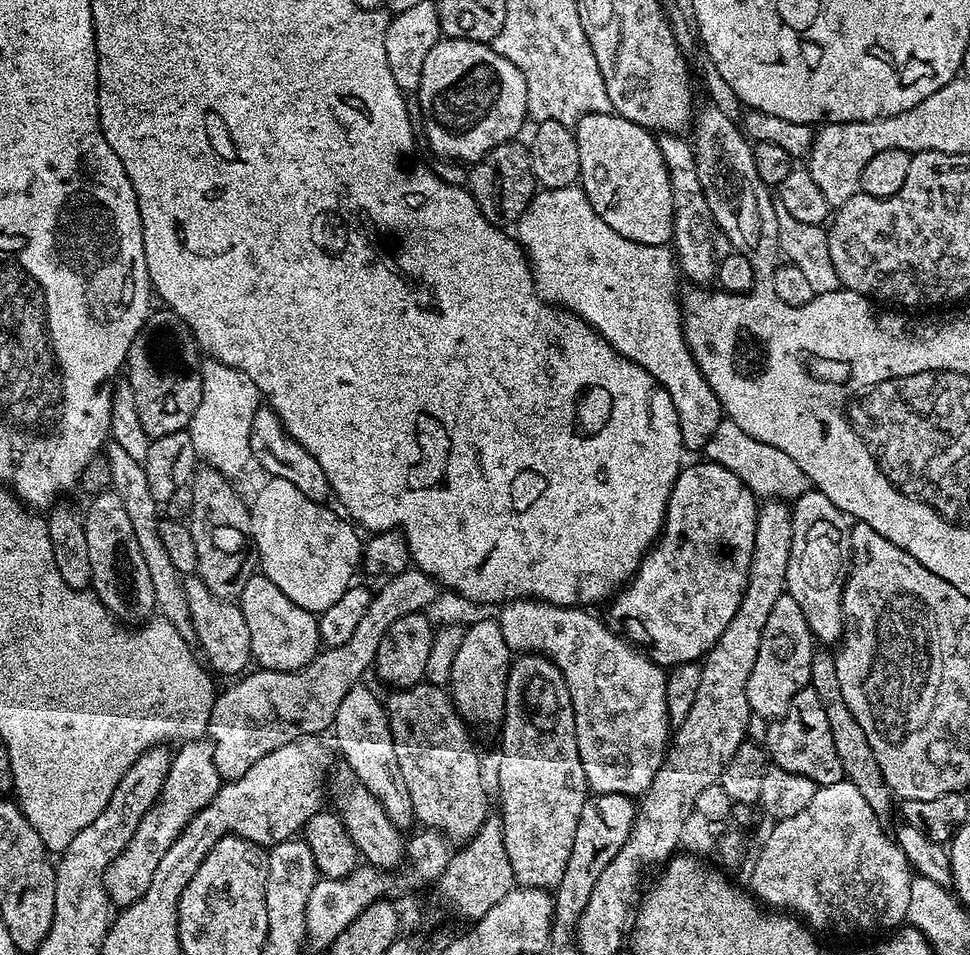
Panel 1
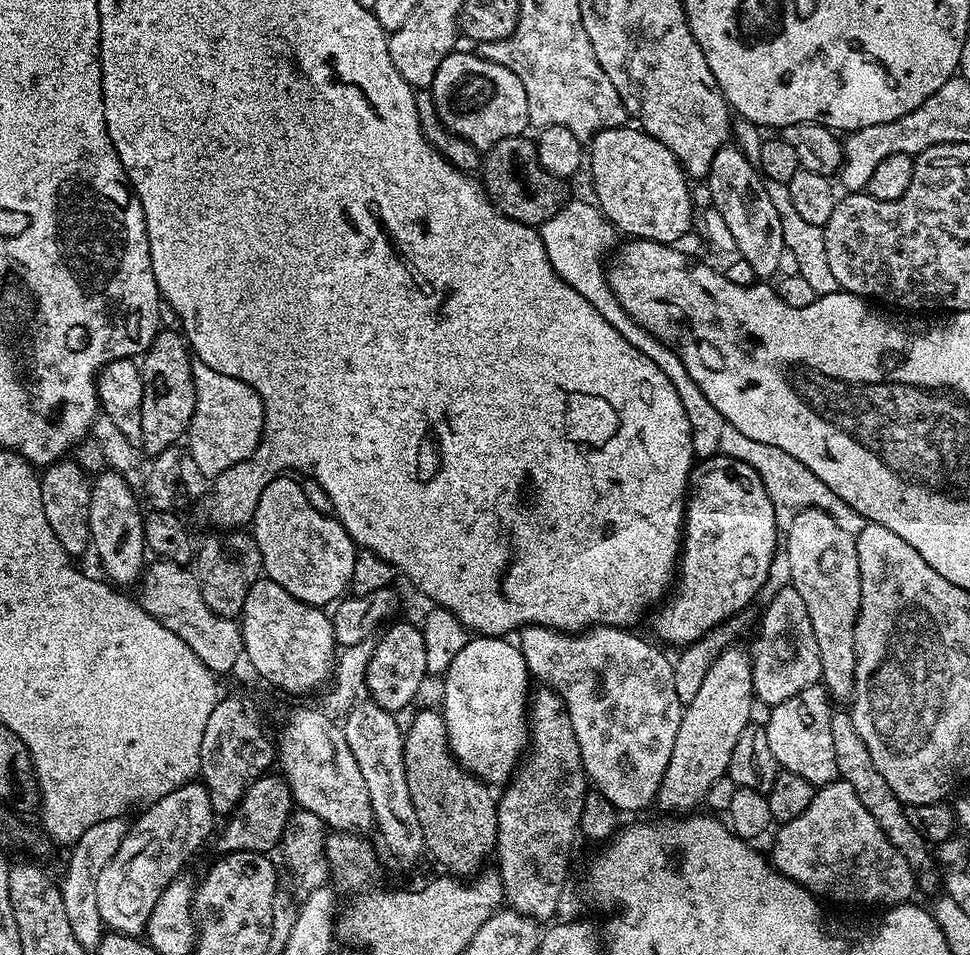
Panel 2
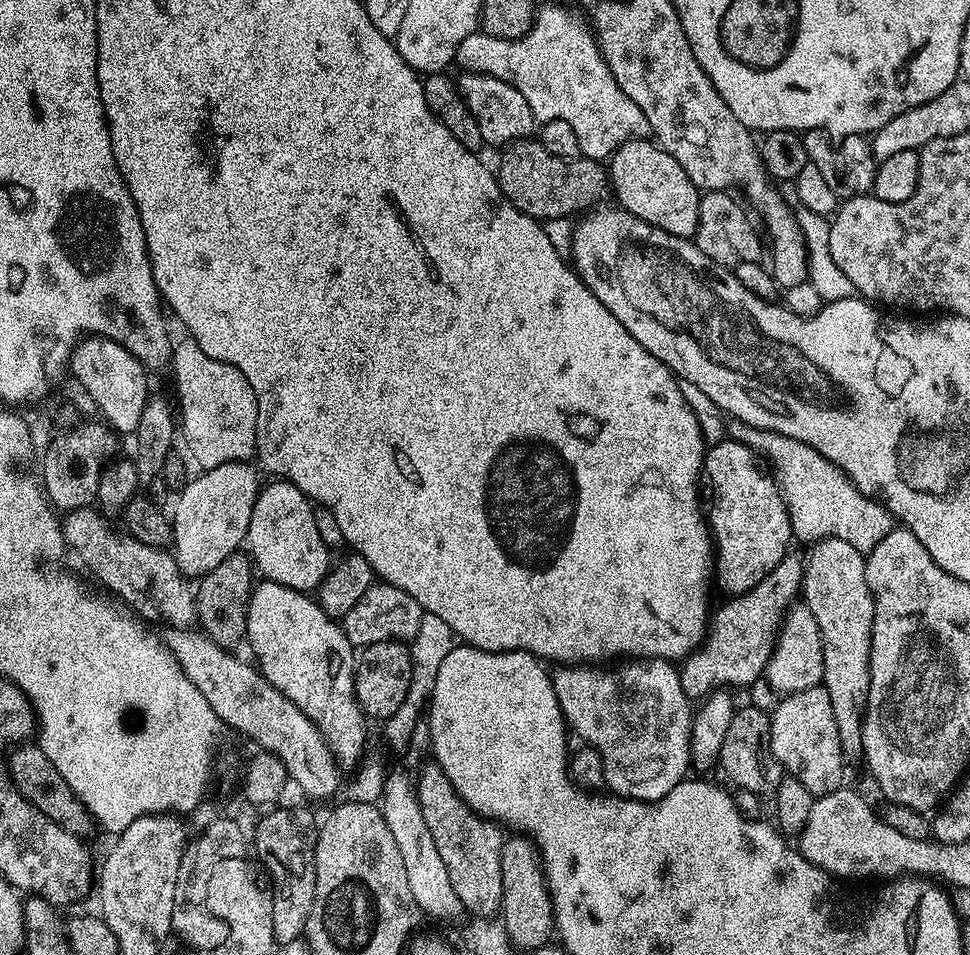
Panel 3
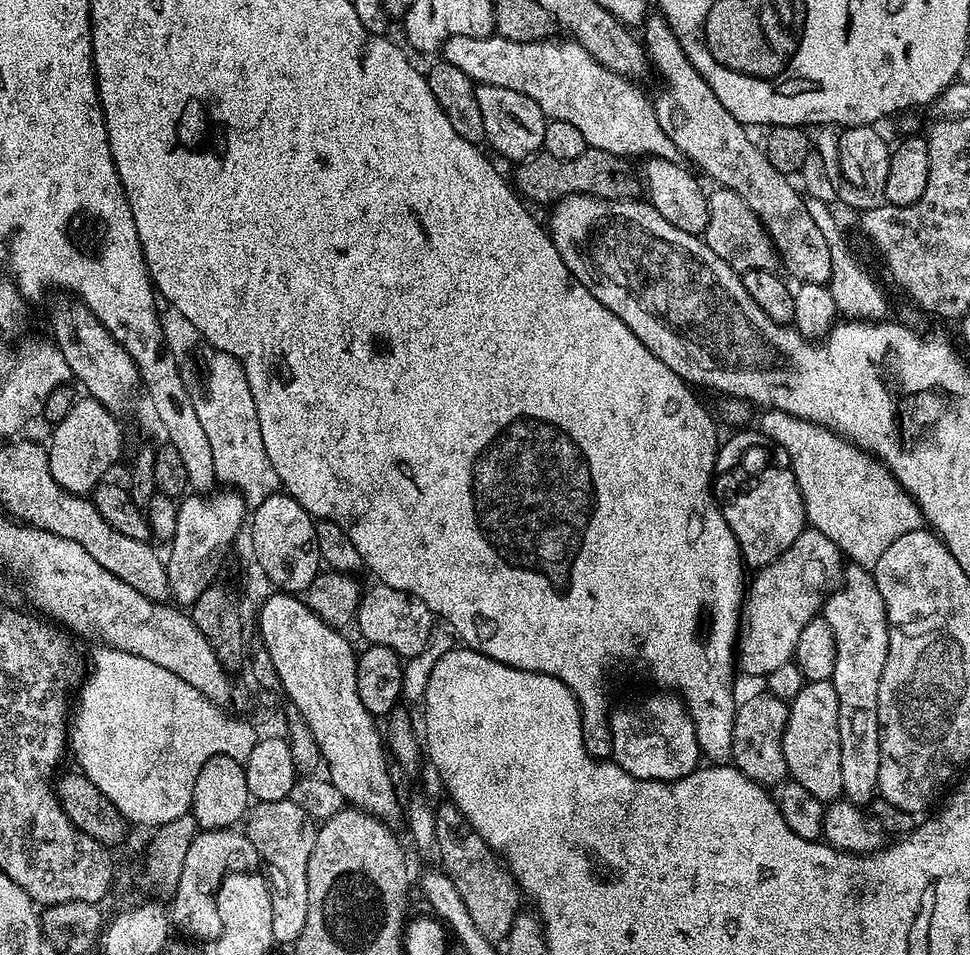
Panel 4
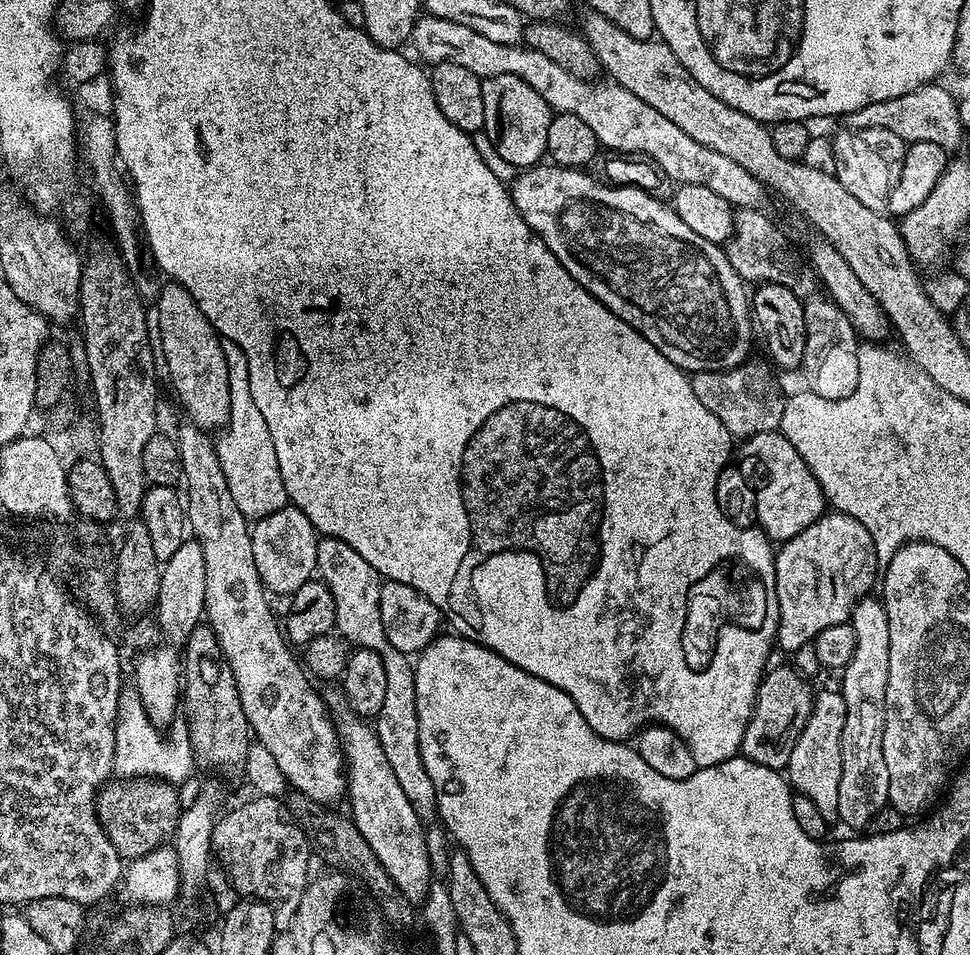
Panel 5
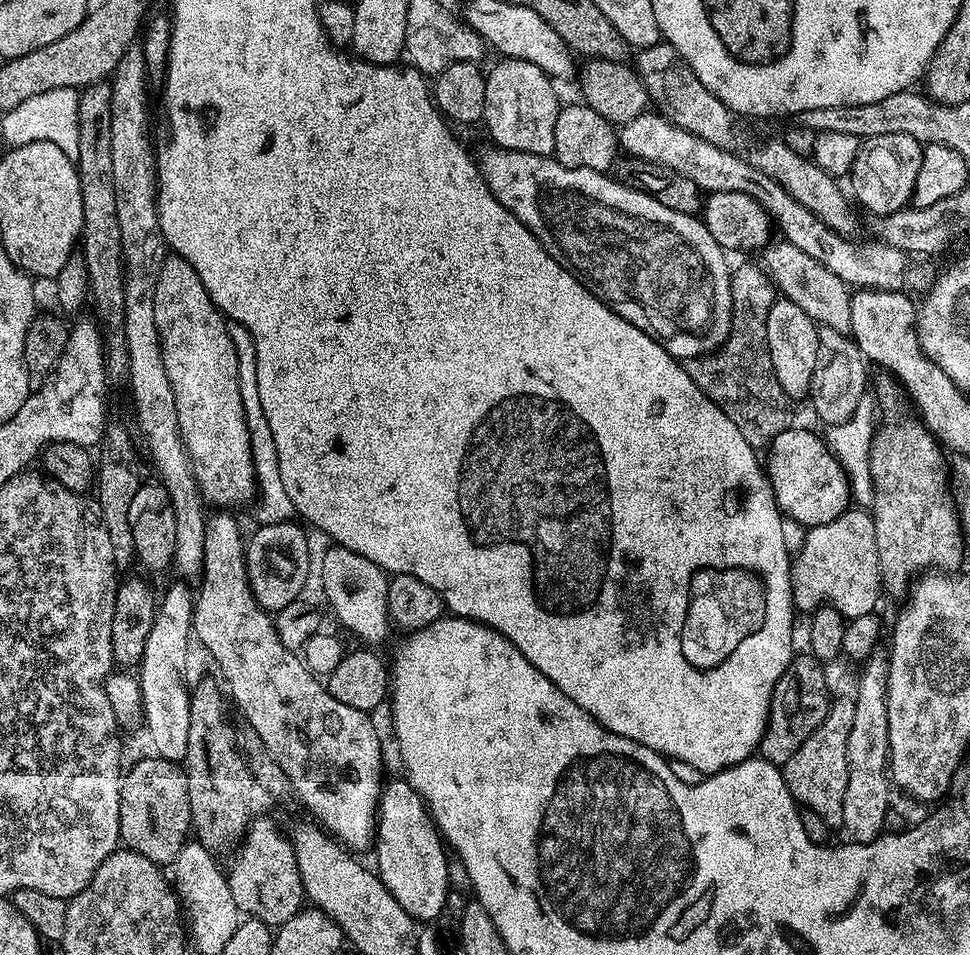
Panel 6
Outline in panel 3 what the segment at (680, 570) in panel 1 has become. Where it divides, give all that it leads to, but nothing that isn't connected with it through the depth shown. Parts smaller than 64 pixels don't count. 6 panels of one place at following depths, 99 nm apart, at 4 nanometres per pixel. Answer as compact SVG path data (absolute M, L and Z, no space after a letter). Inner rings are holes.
M731 438L711 445L704 453L702 472L712 483L712 513L706 519L714 541L714 584L729 597L758 586L789 555L788 543L794 540L779 484L769 473L759 472L751 458L744 444Z

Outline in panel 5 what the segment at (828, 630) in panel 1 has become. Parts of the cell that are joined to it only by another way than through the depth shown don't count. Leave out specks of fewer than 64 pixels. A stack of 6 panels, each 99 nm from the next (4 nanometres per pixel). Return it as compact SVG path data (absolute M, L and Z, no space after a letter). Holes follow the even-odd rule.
M865 598L852 609L850 621L854 630L854 656L842 669L844 681L838 691L846 698L846 726L842 726L842 779L838 785L839 823L848 828L867 829L878 810L889 807L890 770L886 770L886 758L882 754L882 730L886 726L886 678L890 674L890 622L879 599Z

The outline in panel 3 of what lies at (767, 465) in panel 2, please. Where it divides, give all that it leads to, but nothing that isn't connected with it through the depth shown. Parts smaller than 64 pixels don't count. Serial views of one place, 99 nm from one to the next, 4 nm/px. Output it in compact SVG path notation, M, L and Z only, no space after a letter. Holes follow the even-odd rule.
M732 417L725 421L725 435L742 442L745 449L751 450L753 453L761 452L776 467L774 479L780 486L780 492L784 495L784 505L788 508L788 517L792 523L792 534L797 541L815 542L826 536L833 536L840 538L842 542L848 542L850 546L854 546L854 550L867 554L872 552L874 546L878 546L878 542L882 542L882 538L886 538L886 534L893 528L894 517L883 503L879 499L866 496L858 491L856 485L849 480L848 475L840 469L839 464L832 464L822 454L818 454L818 450L789 436L761 428L752 428L749 424L744 424L741 420Z

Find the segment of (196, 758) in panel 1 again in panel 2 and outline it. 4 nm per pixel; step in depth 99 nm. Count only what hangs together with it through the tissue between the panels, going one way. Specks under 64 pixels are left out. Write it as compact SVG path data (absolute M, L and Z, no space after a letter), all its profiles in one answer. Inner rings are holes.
M203 783L183 784L178 790L151 801L145 808L148 809L137 818L136 824L134 820L129 827L122 846L118 846L118 854L114 854L114 858L102 866L102 874L98 874L98 914L111 931L122 932L125 936L139 937L147 929L150 914L166 886L185 871L184 863L203 846L204 839L213 835L214 813L210 794Z

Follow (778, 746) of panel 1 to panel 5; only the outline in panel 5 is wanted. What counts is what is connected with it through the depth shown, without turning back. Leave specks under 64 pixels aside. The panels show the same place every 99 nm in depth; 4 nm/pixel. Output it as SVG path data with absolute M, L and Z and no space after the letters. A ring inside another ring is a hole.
M838 690L817 691L812 702L810 718L806 722L806 726L799 729L798 742L794 742L794 746L787 753L786 779L789 785L799 795L810 798L810 802L814 802L814 806L818 806L822 818L826 818L829 822L839 821L840 818L838 814L838 785L842 779L842 726L846 726L846 698Z

